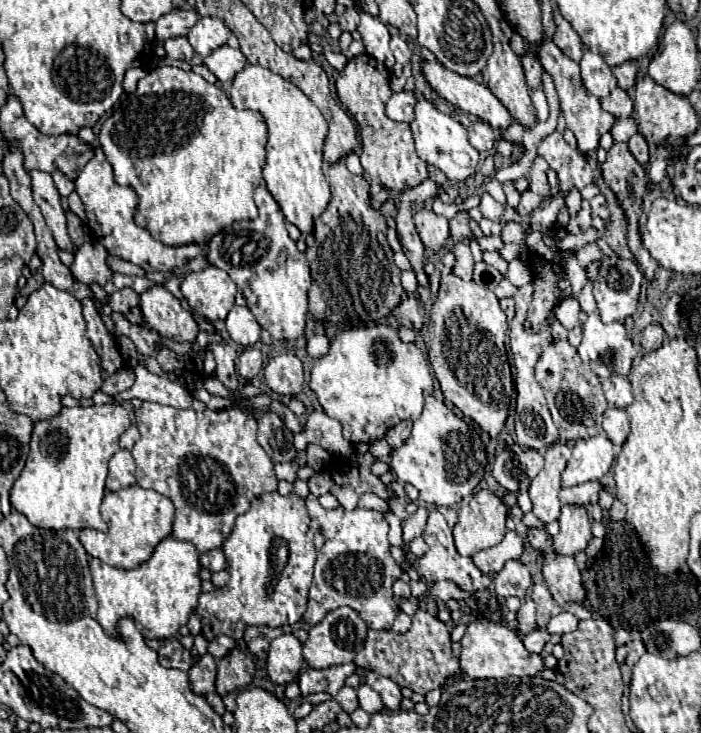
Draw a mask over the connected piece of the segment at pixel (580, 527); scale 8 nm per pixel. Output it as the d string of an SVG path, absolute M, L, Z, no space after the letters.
M562 505L562 513L558 517L560 533L552 539L552 547L558 555L570 555L584 551L592 541L590 519L584 507L580 505Z

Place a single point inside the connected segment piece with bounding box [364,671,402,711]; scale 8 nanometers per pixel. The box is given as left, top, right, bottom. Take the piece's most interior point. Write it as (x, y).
(390, 692)

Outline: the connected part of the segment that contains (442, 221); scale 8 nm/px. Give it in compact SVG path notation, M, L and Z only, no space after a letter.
M420 209L414 213L414 223L416 223L422 243L428 249L432 249L432 251L444 249L446 241L450 239L450 229L448 229L446 217L436 215L432 209Z

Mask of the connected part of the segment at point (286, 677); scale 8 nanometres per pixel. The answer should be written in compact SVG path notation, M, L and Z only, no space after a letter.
M284 633L270 643L268 651L268 677L276 685L292 683L304 663L302 645L292 633Z

